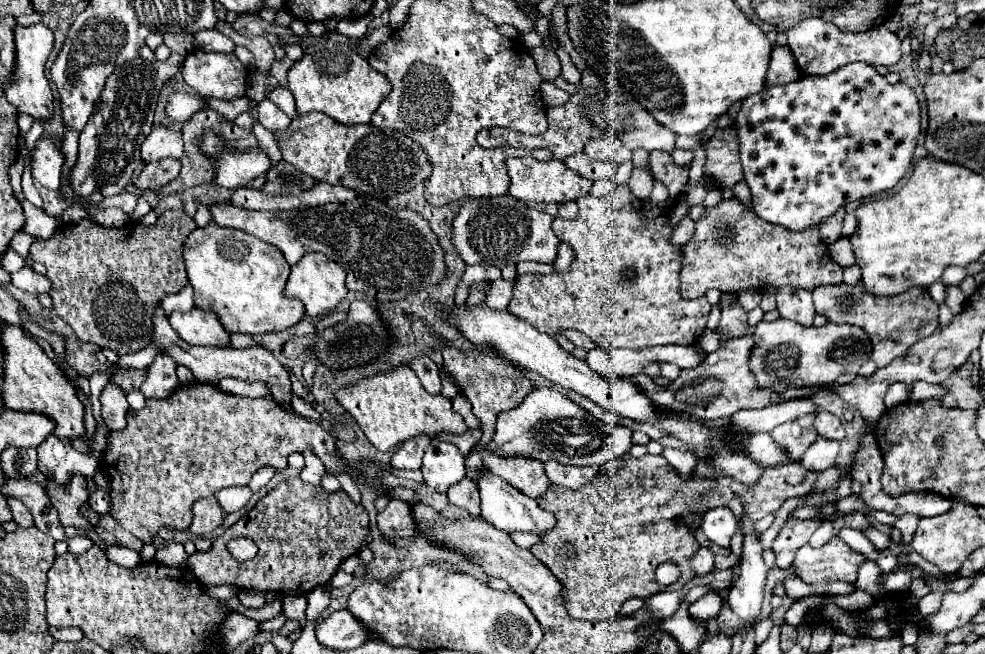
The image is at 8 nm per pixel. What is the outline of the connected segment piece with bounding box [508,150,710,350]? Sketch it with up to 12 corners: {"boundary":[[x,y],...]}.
{"boundary":[[650,152],[664,202],[618,186],[552,228],[568,270],[518,278],[512,314],[596,346],[696,344],[670,210],[688,182]]}

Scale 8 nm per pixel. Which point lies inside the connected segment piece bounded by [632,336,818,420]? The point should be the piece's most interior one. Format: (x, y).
(720, 386)

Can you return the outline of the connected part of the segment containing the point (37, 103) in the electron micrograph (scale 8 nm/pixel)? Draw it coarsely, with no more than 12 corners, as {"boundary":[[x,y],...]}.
{"boundary":[[44,24],[14,30],[16,62],[4,94],[18,112],[48,120],[44,64],[54,36]]}

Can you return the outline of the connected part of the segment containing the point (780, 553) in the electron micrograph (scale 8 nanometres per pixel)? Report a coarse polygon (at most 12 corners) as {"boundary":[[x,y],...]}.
{"boundary":[[786,520],[774,540],[778,568],[790,568],[820,520]]}

